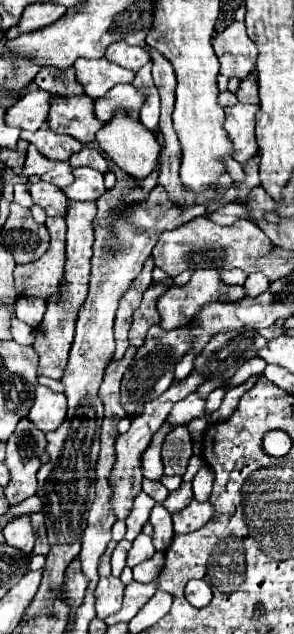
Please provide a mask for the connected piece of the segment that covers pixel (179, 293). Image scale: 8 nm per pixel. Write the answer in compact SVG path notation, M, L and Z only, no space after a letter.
M199 268L193 272L191 280L185 286L171 286L157 302L159 314L161 314L161 324L163 328L171 330L171 328L179 328L183 324L189 324L193 320L193 316L209 302L217 302L217 300L241 300L245 298L245 288L243 286L231 286L225 284L221 280L221 270L215 268Z

